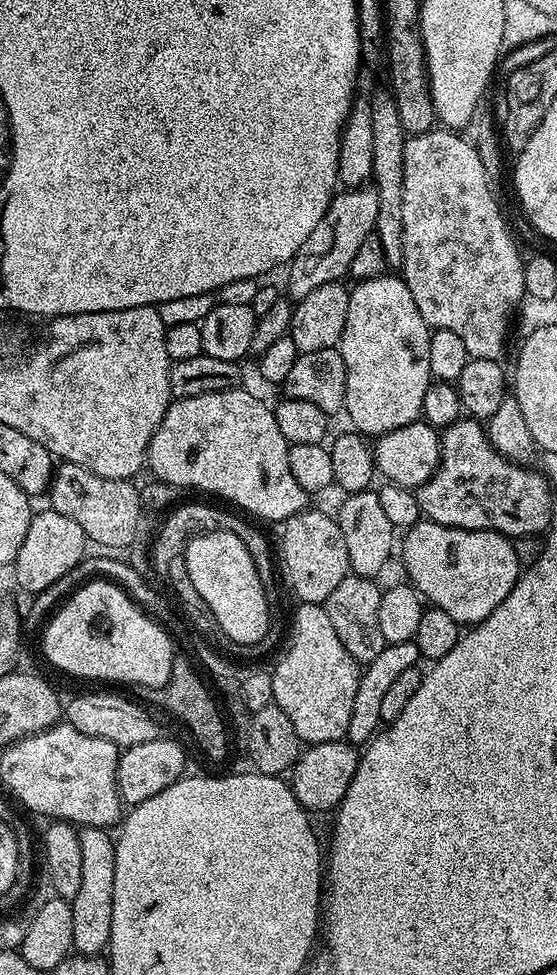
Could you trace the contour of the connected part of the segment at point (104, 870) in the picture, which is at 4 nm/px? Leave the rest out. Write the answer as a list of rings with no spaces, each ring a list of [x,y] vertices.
[[[102,828],[79,829],[82,846],[82,886],[71,900],[74,914],[73,949],[82,956],[100,956],[107,949],[110,922],[114,918],[114,858],[116,845],[113,837]]]

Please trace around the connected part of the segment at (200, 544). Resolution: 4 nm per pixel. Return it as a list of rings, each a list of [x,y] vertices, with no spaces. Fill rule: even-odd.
[[[207,532],[196,536],[184,551],[184,565],[202,601],[210,608],[215,627],[236,644],[256,644],[268,632],[268,594],[260,581],[250,550],[229,532]]]

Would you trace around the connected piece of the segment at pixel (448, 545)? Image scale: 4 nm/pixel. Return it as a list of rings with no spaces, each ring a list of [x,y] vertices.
[[[427,518],[403,533],[398,556],[399,552],[412,587],[431,607],[446,610],[461,626],[480,624],[494,614],[502,598],[514,590],[522,571],[512,540],[501,532],[451,528]]]

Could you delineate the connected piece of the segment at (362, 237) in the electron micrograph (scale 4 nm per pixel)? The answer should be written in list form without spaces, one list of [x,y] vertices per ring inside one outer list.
[[[352,186],[337,191],[326,214],[322,214],[322,222],[314,226],[301,252],[287,265],[287,295],[297,301],[306,298],[310,290],[315,290],[326,282],[343,281],[348,276],[350,262],[354,262],[355,252],[362,247],[362,242],[366,242],[368,236],[373,235],[377,218],[378,194],[375,187]]]

